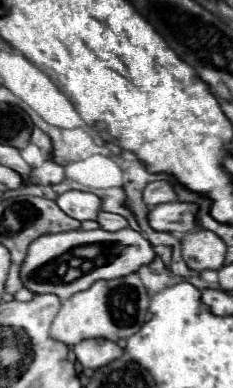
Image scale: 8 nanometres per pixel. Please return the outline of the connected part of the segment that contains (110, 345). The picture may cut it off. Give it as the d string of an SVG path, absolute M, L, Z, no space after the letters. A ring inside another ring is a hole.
M96 338L96 340L82 340L73 347L77 361L84 368L98 368L106 366L106 362L112 362L114 358L122 356L122 348L116 342Z

